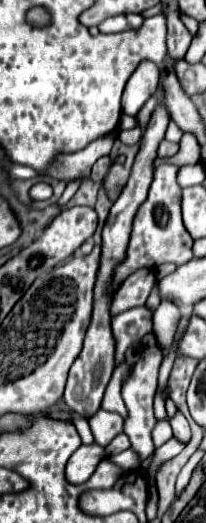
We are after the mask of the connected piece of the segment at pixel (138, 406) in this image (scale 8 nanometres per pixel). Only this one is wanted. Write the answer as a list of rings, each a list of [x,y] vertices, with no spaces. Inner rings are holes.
[[[145,349],[141,359],[135,363],[135,369],[131,373],[131,377],[123,383],[123,401],[127,407],[127,419],[125,419],[125,433],[131,439],[131,449],[137,453],[139,461],[143,463],[147,457],[153,455],[155,447],[151,441],[151,429],[155,427],[157,419],[153,417],[153,397],[155,397],[155,389],[157,389],[157,373],[159,373],[159,365],[161,365],[161,349]]]

